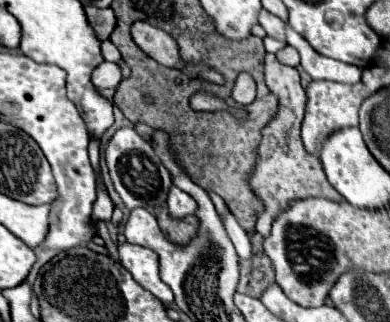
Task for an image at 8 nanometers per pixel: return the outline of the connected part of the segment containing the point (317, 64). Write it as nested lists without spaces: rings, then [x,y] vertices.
[[[286,26],[286,32],[288,32],[286,42],[300,52],[302,68],[314,80],[334,80],[334,82],[346,82],[346,84],[354,84],[360,80],[362,70],[358,66],[348,66],[346,62],[316,54],[316,50],[312,50],[312,46],[308,46],[308,42],[300,38],[300,34],[294,34],[290,26]]]

